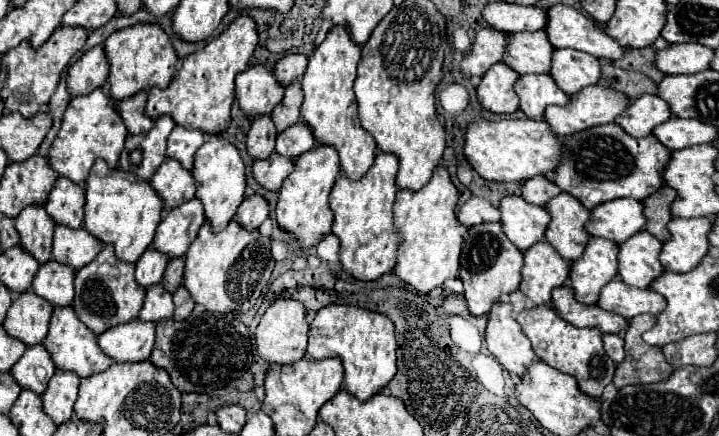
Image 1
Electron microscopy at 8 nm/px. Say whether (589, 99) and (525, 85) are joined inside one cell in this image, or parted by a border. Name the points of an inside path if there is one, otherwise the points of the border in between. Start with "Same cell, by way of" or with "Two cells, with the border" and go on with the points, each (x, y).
Two cells, with the border (543, 119), (544, 110), (546, 110), (548, 106), (568, 105), (569, 97)

